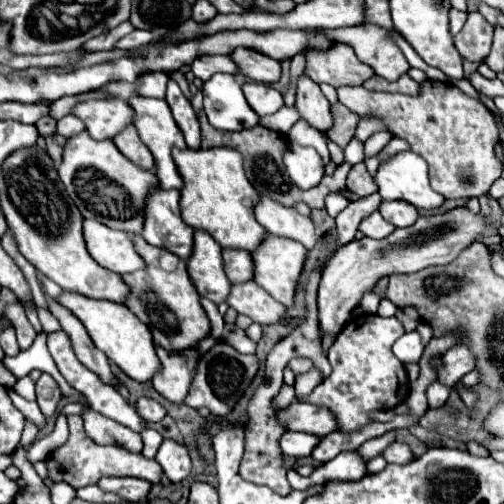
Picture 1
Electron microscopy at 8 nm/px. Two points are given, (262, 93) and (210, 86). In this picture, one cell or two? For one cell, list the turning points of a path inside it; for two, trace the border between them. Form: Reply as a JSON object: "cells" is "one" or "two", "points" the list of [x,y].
{"cells":"two","points":[[242,80],[241,87],[244,96],[246,97],[248,104],[252,107],[252,110],[254,110],[254,112],[259,117]]}

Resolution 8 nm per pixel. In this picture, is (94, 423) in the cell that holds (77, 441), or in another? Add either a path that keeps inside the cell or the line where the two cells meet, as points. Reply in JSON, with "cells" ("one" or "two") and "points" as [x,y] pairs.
{"cells":"two","points":[[81,416],[86,434],[96,444],[121,446],[128,452],[142,453]]}

